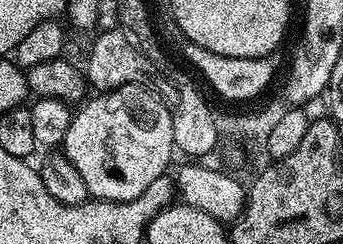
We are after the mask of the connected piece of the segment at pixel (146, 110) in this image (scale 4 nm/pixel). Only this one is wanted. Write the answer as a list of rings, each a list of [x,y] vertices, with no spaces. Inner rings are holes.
[[[142,85],[118,87],[114,91],[104,91],[87,98],[71,114],[66,136],[60,144],[66,159],[76,165],[76,173],[84,177],[84,185],[91,196],[98,201],[111,203],[131,203],[136,197],[156,181],[156,177],[167,174],[166,166],[170,158],[176,155],[174,145],[174,122],[170,108],[162,102],[153,90],[145,91]]]

